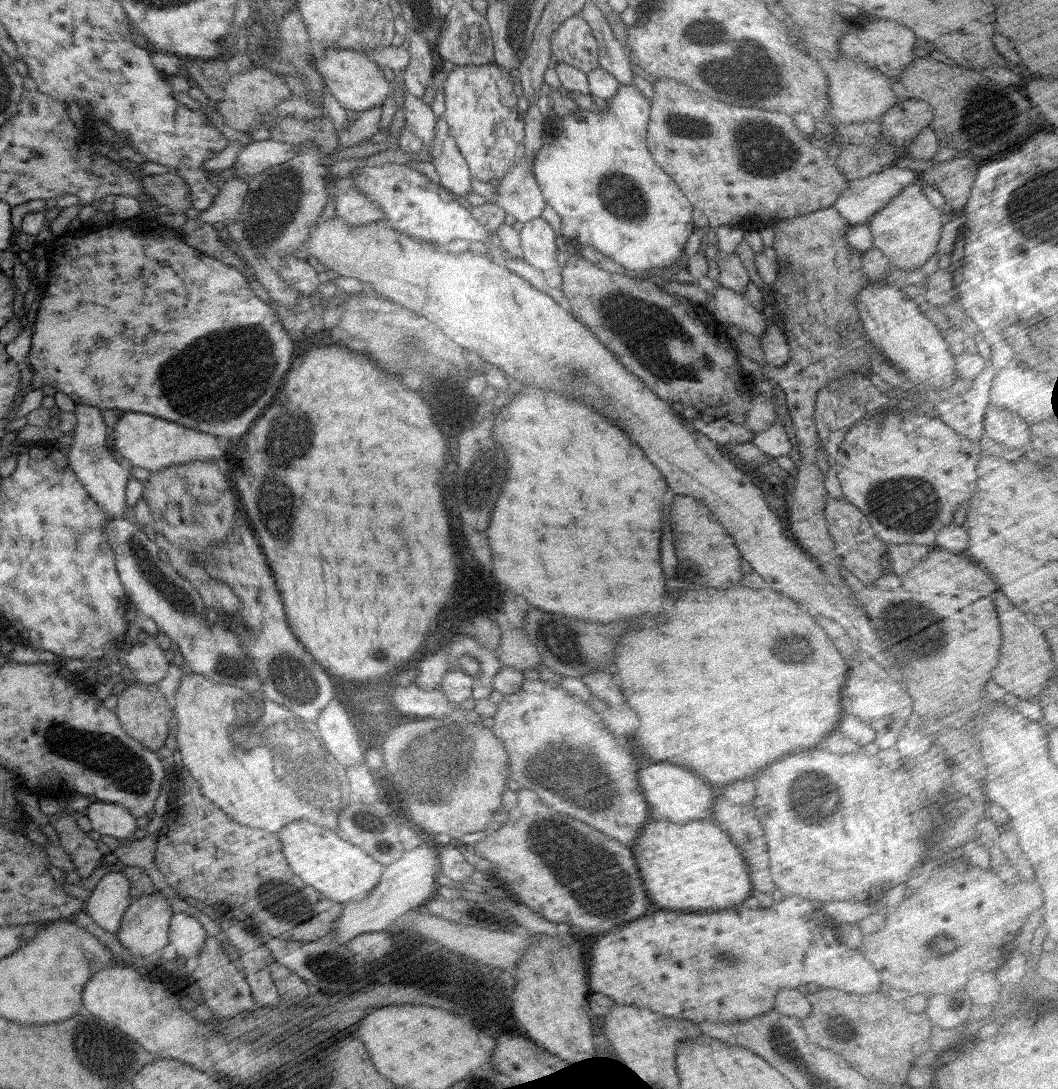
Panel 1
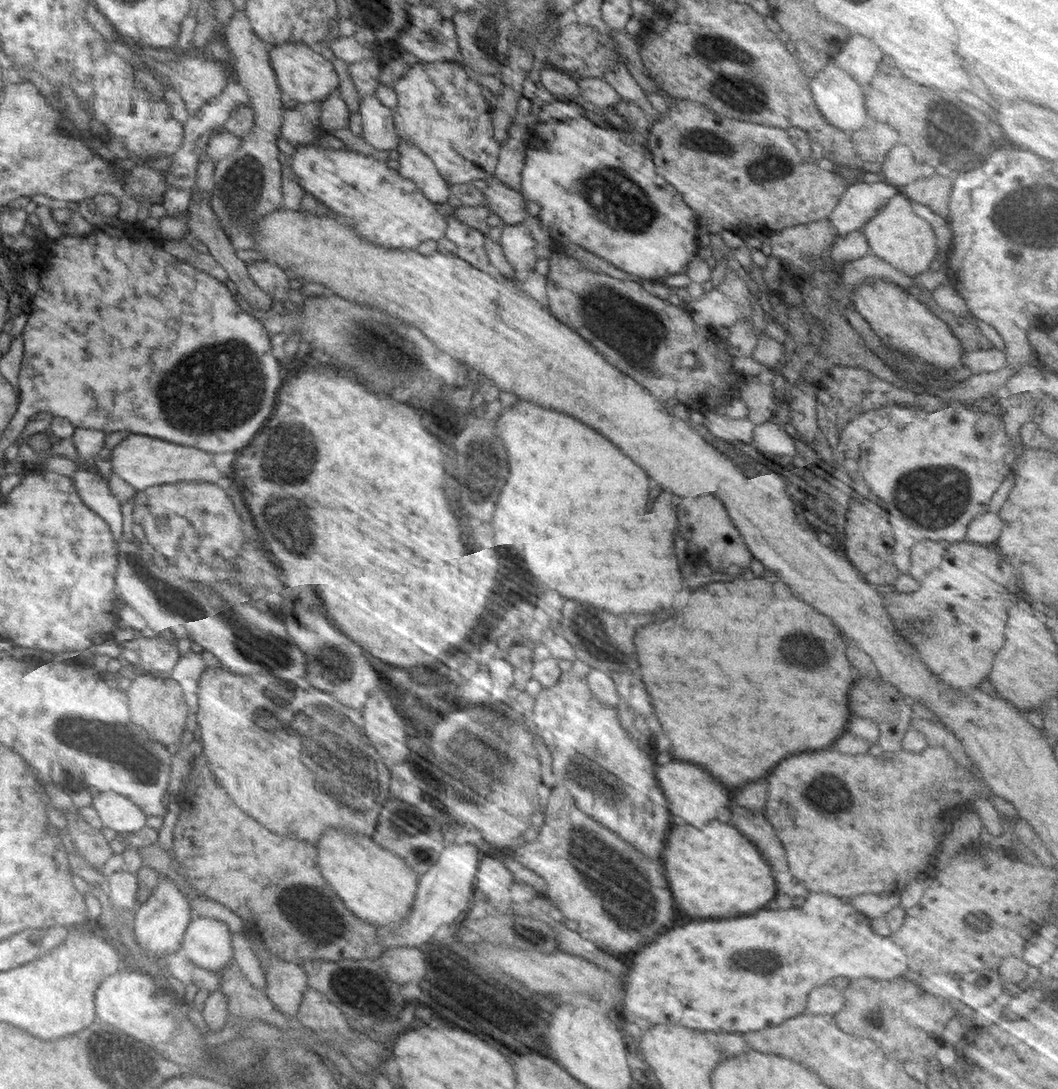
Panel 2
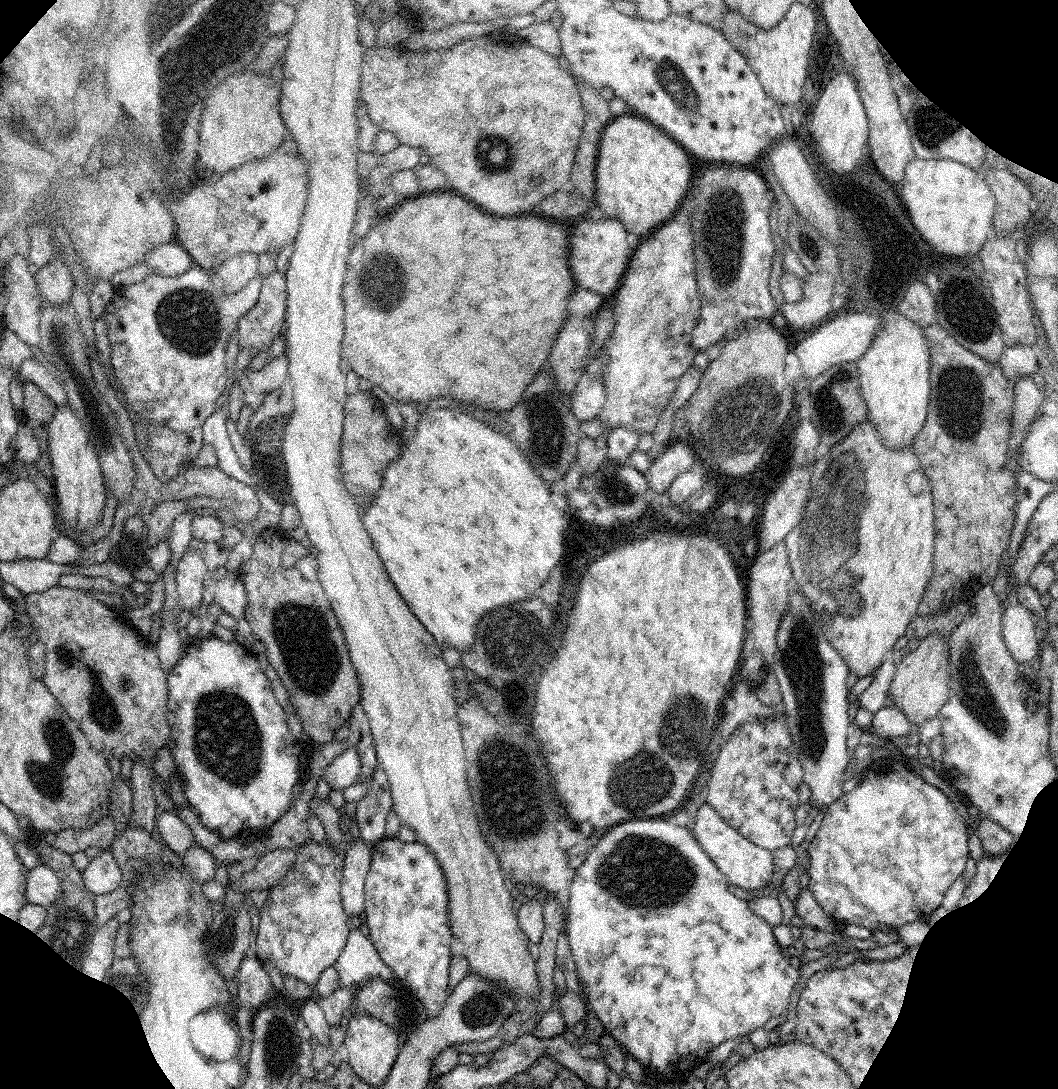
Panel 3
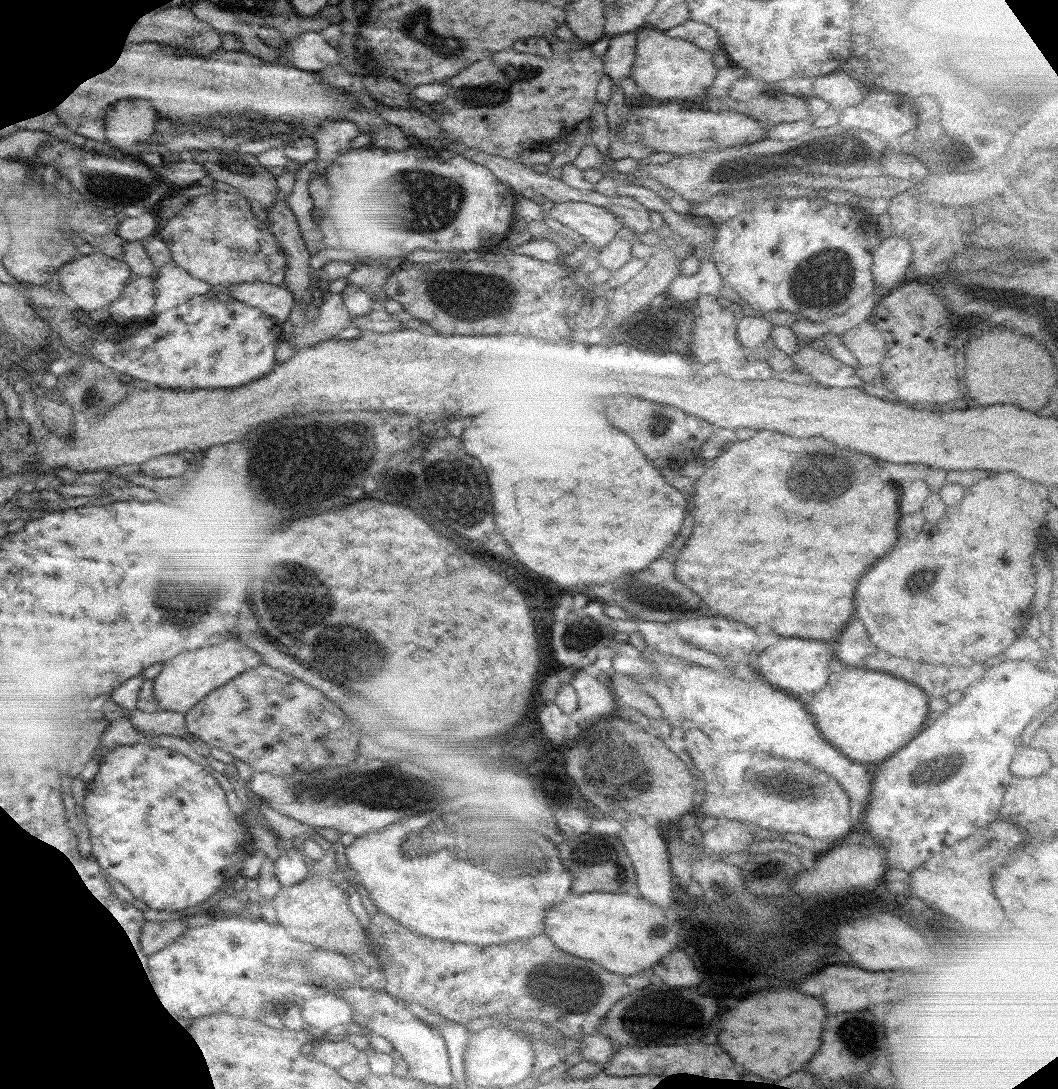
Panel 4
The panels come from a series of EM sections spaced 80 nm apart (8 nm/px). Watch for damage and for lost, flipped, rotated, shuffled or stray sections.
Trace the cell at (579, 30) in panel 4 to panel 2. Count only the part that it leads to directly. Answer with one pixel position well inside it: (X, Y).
(874, 141)

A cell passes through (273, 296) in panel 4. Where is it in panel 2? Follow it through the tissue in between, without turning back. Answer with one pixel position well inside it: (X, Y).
(413, 163)

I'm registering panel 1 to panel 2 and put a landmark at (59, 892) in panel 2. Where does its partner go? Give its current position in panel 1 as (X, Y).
(48, 891)

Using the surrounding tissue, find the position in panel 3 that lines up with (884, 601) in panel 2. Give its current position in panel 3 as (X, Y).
(293, 273)

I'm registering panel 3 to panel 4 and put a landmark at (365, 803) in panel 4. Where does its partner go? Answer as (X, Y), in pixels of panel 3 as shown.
(816, 664)

